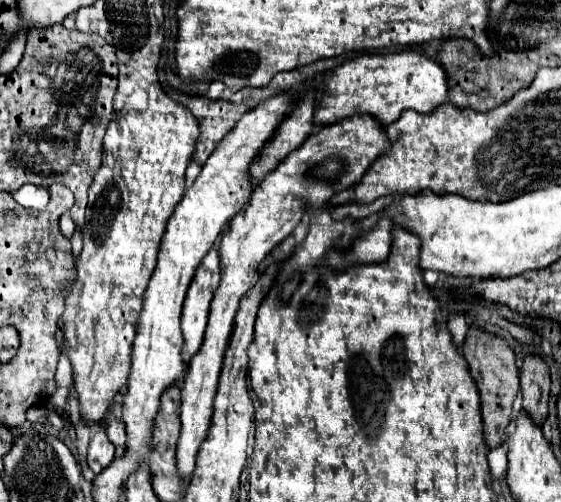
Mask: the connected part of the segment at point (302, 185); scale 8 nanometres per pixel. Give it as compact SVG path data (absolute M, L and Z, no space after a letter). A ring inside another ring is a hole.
M353 115L335 125L315 129L295 151L291 151L263 181L255 187L251 201L245 213L237 213L229 229L221 237L219 245L219 263L221 263L221 281L211 299L209 323L205 331L205 341L201 349L191 357L183 389L181 389L181 437L177 443L177 467L185 481L189 481L191 471L195 469L195 457L199 445L207 437L211 425L211 403L215 397L215 387L219 381L219 371L223 365L223 353L233 331L233 319L239 309L241 297L253 287L255 271L259 263L277 247L285 237L293 233L301 217L311 209L321 209L331 195L353 187L367 167L381 155L389 151L389 139L379 121L369 115ZM327 159L341 159L343 171L335 179L323 179L313 173L313 167L319 167Z

